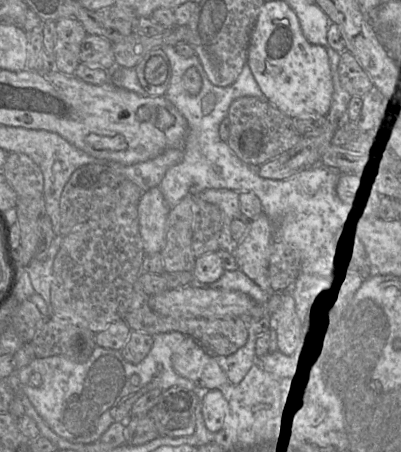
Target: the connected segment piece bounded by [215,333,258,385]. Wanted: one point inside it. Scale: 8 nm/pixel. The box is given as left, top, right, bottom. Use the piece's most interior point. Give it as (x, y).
(235, 366)

